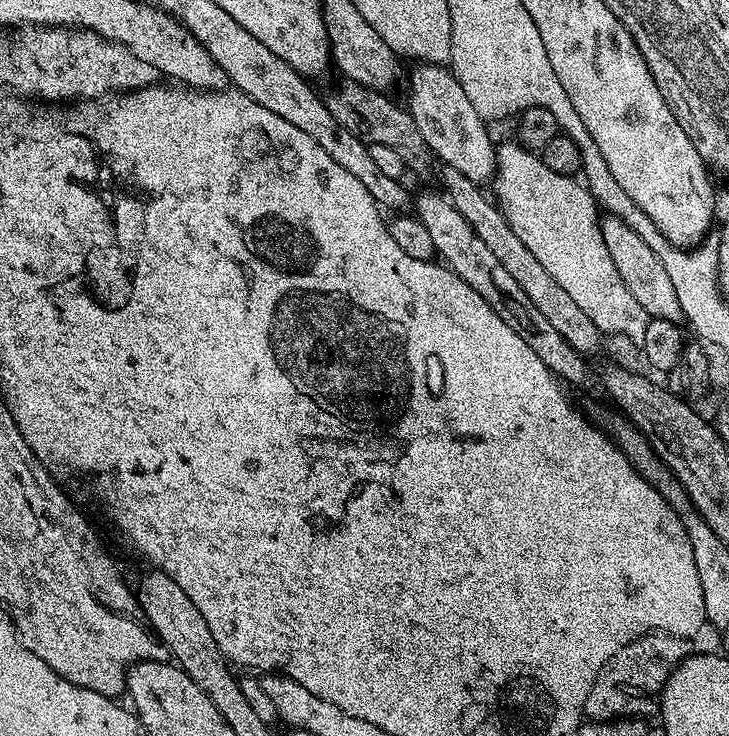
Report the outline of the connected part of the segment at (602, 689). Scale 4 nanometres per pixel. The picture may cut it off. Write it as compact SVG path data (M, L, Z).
M654 632L647 636L639 636L631 640L614 658L604 664L604 668L596 675L594 686L590 686L590 697L612 696L611 715L616 718L648 718L658 708L664 683L668 680L668 672L652 672L652 660L685 660L690 654L689 641L682 636L669 636L667 632Z

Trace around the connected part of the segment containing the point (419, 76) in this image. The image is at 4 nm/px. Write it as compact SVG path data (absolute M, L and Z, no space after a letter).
M417 63L413 68L416 69L413 70L412 77L408 80L406 111L418 130L418 134L422 136L425 149L429 153L433 152L441 160L441 165L461 172L466 178L475 182L489 181L496 169L494 143L492 144L487 130L484 129L485 121L478 114L478 110L474 110L474 106L470 106L470 100L463 93L460 83L452 77L452 73L447 67L438 64Z

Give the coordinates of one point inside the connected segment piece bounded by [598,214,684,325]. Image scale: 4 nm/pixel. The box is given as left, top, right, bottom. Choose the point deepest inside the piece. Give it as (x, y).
(637, 265)

